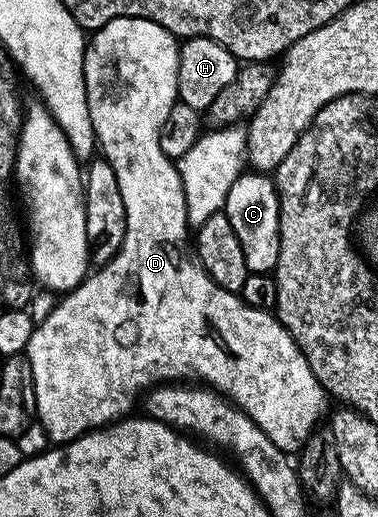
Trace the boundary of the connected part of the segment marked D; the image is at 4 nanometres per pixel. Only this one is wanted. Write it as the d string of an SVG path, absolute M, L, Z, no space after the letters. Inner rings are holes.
M116 17L111 19L111 23L96 30L88 38L85 46L87 111L91 111L91 123L95 127L100 156L109 161L111 167L115 167L115 179L119 179L119 195L123 195L123 211L125 212L125 234L119 251L108 263L94 268L84 281L70 289L58 300L61 302L42 321L40 318L36 322L31 339L24 351L24 355L31 363L31 373L34 375L35 403L37 404L35 417L54 446L66 445L68 441L79 439L84 433L95 429L104 429L114 421L130 416L134 412L133 400L136 399L137 392L139 392L139 397L142 391L148 391L154 385L188 381L204 383L208 388L215 389L229 398L247 415L251 415L251 419L255 419L259 431L263 431L263 435L267 435L267 439L271 439L271 443L275 443L275 447L279 447L284 453L293 455L305 446L307 439L322 424L327 413L327 408L325 409L327 394L325 388L315 379L315 375L311 371L307 359L299 351L295 339L291 339L291 335L282 327L276 316L270 310L251 307L240 295L216 285L207 275L205 268L195 260L195 253L191 248L191 226L186 217L181 176L177 171L174 158L163 155L163 147L159 147L159 127L163 127L163 122L167 119L171 107L179 100L177 72L179 71L180 54L178 38L167 32L159 23L142 17Z

